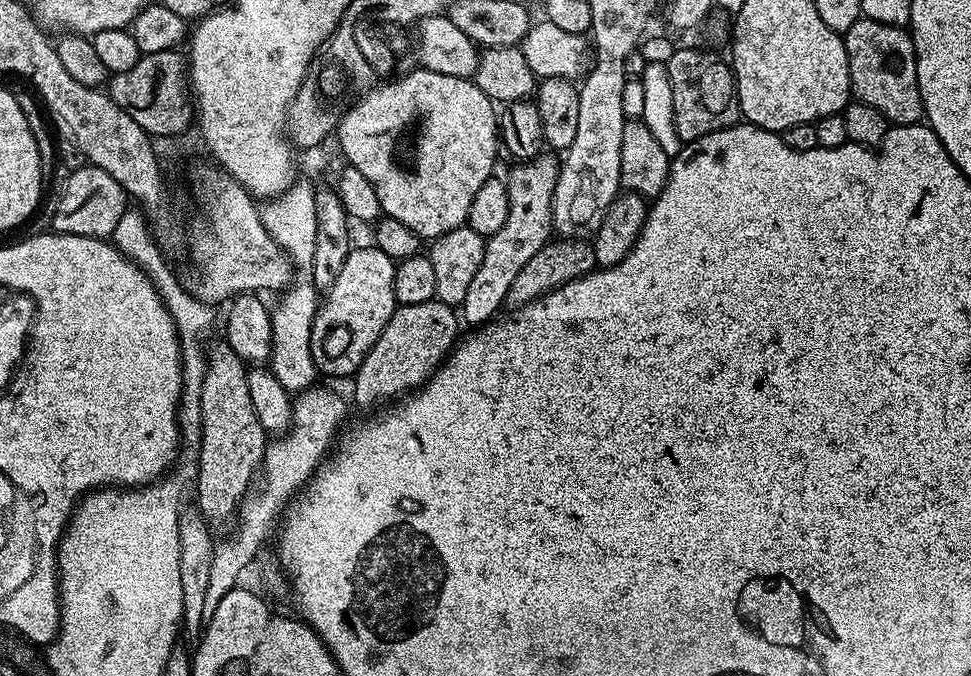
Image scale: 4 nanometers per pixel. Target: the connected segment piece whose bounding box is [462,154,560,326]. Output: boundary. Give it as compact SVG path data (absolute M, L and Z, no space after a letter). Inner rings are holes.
M541 154L535 156L533 160L513 163L513 168L509 170L508 176L506 175L510 194L510 214L506 217L506 226L502 226L502 230L498 230L498 234L487 237L482 266L478 266L478 271L474 274L474 278L470 281L470 287L466 290L466 298L462 305L462 311L464 311L462 320L463 323L465 320L466 323L472 324L468 326L483 326L489 323L505 307L504 299L510 290L510 282L514 282L514 278L518 278L518 270L522 270L522 266L526 266L526 262L530 262L530 258L534 258L534 254L538 254L538 250L542 250L542 246L547 244L553 235L552 203L554 202L554 188L560 173L560 160L548 155L552 154Z

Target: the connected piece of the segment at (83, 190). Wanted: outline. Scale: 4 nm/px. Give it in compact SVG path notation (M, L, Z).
M85 163L84 168L76 168L68 176L64 189L60 192L60 201L56 204L56 213L52 216L51 231L65 236L93 236L99 240L111 237L114 226L122 214L129 211L130 197L127 192L106 174L106 170Z

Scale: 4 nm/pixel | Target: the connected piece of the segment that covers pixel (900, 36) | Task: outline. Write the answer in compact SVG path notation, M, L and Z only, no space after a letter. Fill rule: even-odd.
M862 18L858 22L854 22L854 26L850 26L850 30L843 33L844 45L846 46L846 54L848 55L848 65L850 66L850 78L852 79L852 96L863 102L866 106L874 106L874 110L878 110L893 125L898 124L919 124L925 119L924 103L922 102L922 94L918 90L918 70L916 69L916 51L914 50L914 42L911 35L903 27L894 25L886 25L880 21L874 21Z

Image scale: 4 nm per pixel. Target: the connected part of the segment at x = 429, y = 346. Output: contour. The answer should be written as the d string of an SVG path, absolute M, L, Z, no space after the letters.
M438 299L399 305L351 381L357 406L375 409L422 387L457 343L458 316L452 312L455 312L453 305Z

